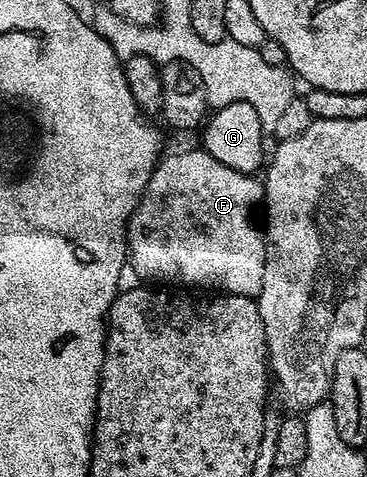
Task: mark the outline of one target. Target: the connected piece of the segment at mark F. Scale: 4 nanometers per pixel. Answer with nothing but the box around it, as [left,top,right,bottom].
[127,149,267,297]

